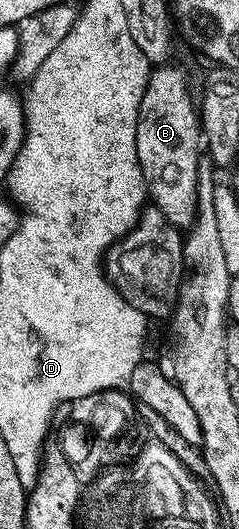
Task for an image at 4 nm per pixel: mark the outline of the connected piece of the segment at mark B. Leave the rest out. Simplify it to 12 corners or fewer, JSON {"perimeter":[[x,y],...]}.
{"perimeter":[[181,68],[150,71],[135,150],[176,228],[197,215],[201,118]]}

